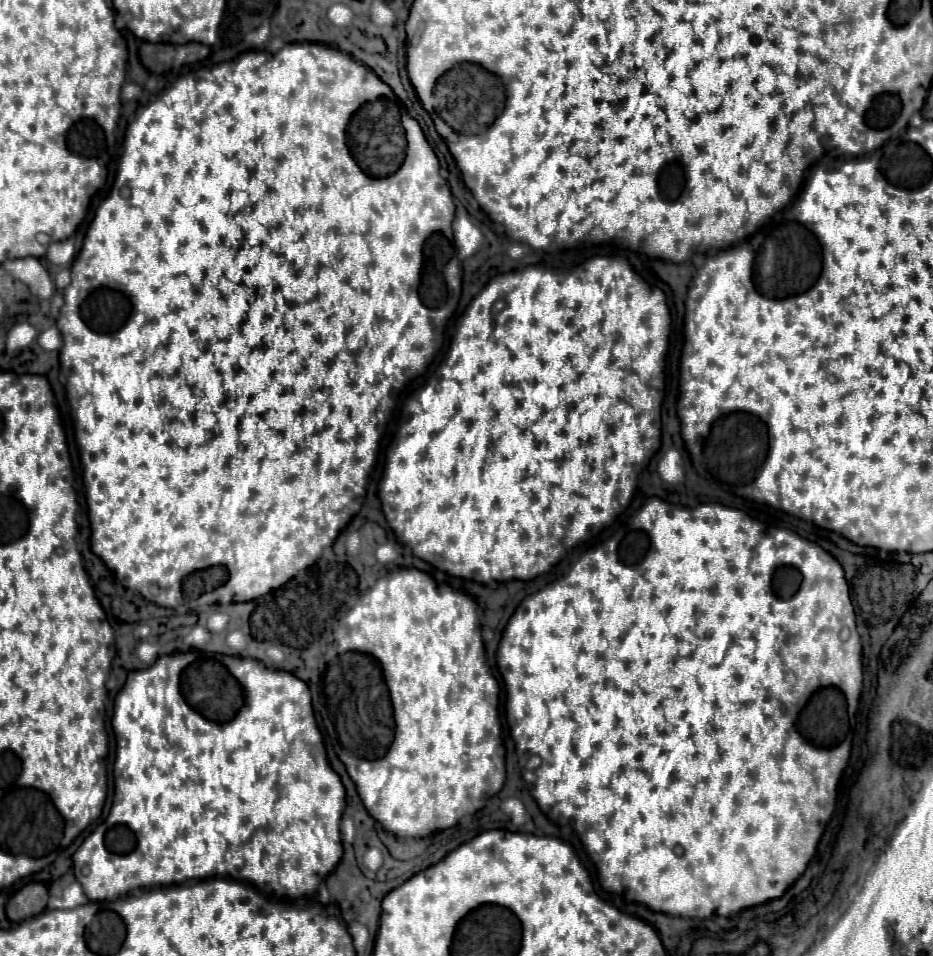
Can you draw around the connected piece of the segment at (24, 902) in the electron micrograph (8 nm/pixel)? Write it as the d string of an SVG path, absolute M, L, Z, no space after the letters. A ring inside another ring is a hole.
M28 883L6 903L6 915L10 921L22 921L34 917L46 909L48 889L44 883Z

